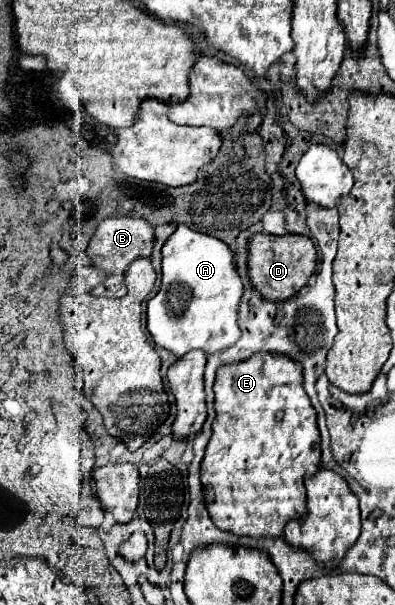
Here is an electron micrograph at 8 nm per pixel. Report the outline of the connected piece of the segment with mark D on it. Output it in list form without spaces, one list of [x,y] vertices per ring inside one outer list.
[[[257,233],[251,237],[249,243],[249,281],[255,285],[255,289],[273,303],[283,303],[289,297],[293,297],[301,287],[307,285],[311,275],[317,267],[317,249],[313,247],[313,241],[305,235],[267,235]]]

